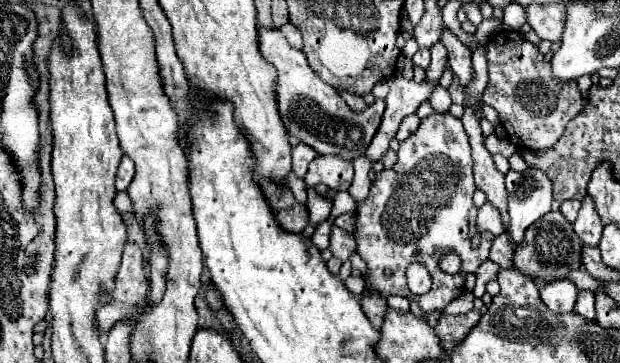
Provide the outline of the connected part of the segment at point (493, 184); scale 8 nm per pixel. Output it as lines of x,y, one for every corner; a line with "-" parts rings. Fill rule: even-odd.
466,108
464,116
462,116
462,124
464,124
464,130
466,130
466,134
470,138
470,146
472,146
476,186
478,186
478,190
482,190
486,194
488,202
500,212
504,232
508,234
510,220
508,220
508,200
506,200
506,188
504,188
504,174
500,174
496,170
496,166
492,164
492,154
484,146
478,116
474,112
468,112
468,108

